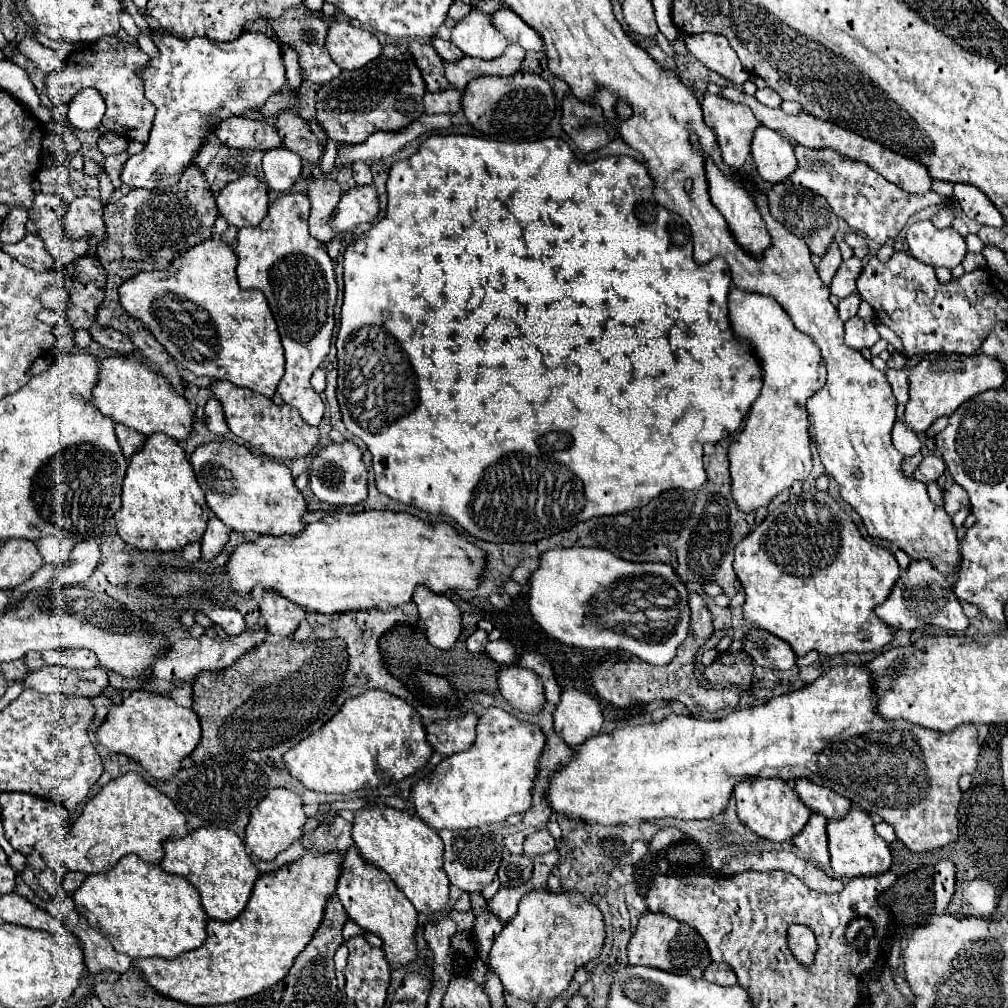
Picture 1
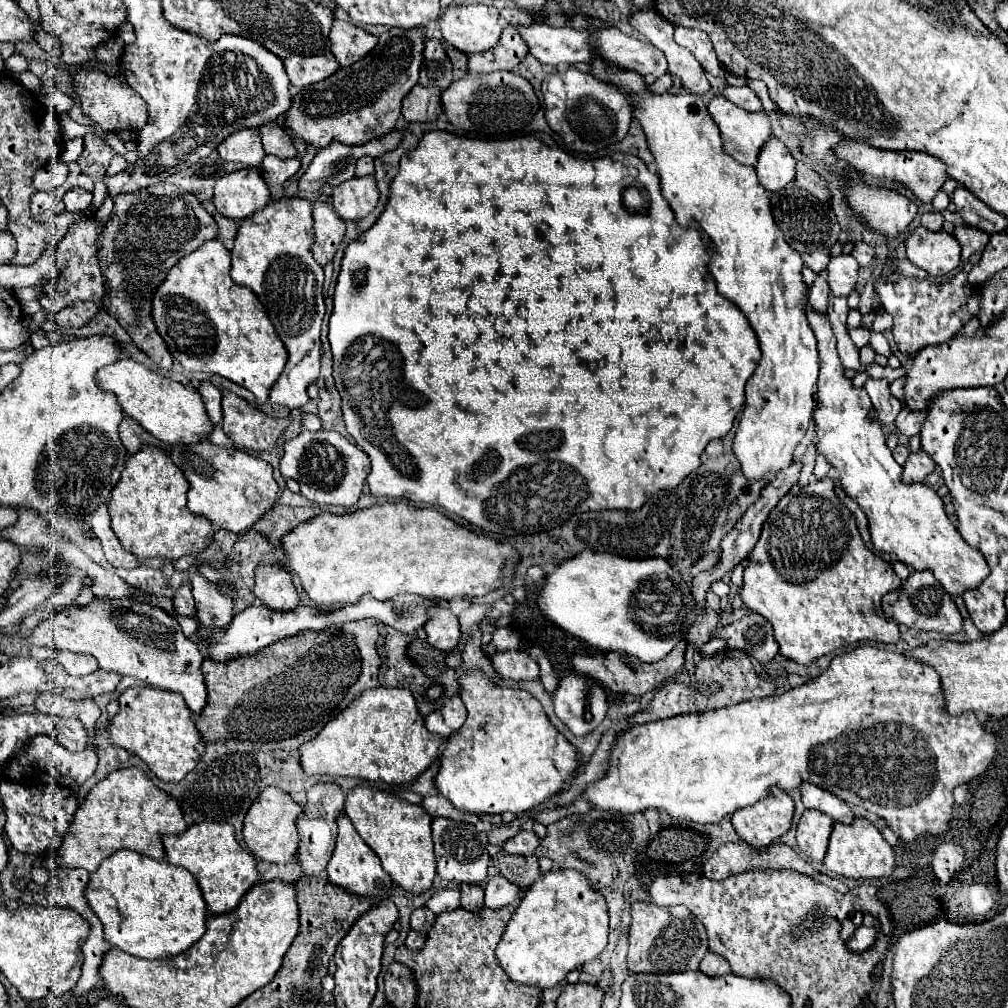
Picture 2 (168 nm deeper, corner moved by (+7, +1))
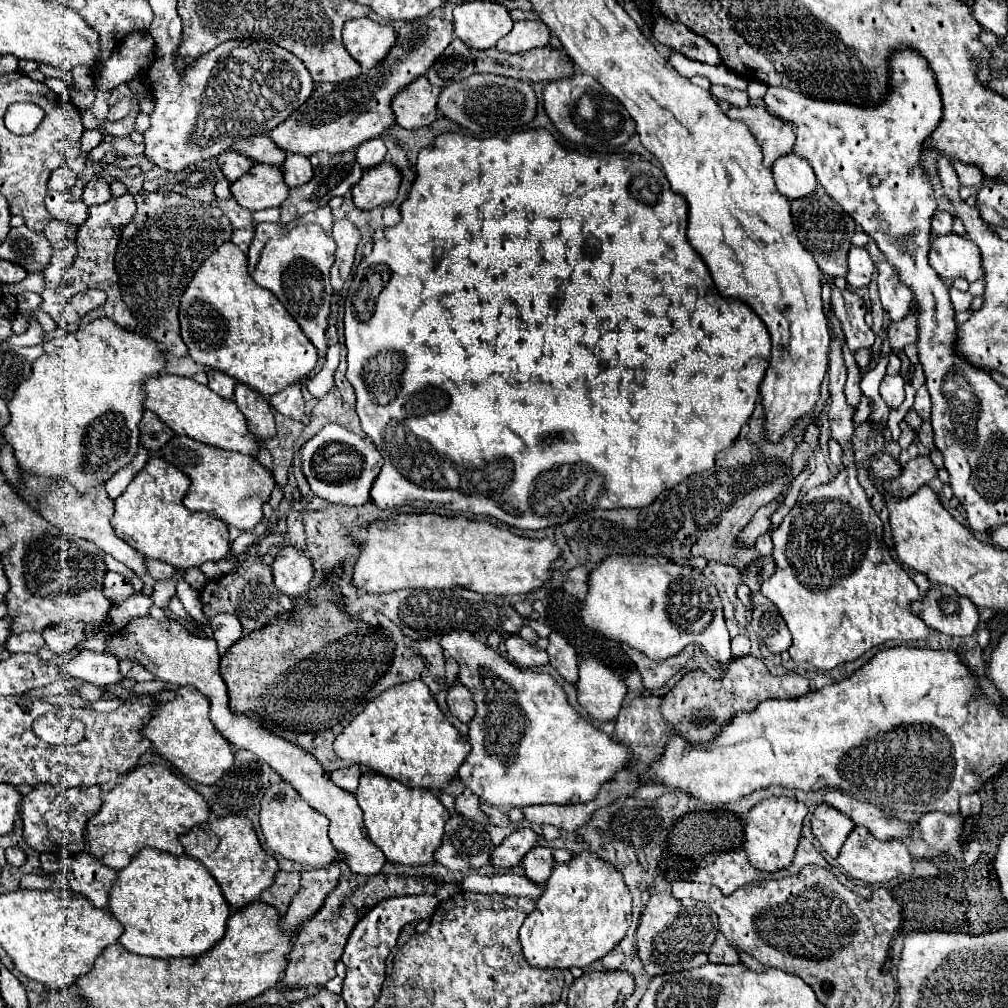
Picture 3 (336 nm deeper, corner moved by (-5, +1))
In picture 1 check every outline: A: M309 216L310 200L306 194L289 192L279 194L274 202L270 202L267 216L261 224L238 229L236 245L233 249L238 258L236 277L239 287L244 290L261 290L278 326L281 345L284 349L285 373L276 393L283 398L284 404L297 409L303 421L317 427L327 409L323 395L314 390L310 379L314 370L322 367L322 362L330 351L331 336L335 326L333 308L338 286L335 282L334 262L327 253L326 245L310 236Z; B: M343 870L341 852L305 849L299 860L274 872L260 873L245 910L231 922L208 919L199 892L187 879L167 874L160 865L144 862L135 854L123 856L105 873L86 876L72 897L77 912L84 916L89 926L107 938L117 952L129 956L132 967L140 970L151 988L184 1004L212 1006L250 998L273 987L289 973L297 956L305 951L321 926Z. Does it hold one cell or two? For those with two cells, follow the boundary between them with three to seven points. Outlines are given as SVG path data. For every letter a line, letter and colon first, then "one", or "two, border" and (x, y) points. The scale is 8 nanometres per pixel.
A: one
B: two, border (208, 919), (205, 925), (206, 937), (195, 949), (170, 958), (154, 956), (132, 960)

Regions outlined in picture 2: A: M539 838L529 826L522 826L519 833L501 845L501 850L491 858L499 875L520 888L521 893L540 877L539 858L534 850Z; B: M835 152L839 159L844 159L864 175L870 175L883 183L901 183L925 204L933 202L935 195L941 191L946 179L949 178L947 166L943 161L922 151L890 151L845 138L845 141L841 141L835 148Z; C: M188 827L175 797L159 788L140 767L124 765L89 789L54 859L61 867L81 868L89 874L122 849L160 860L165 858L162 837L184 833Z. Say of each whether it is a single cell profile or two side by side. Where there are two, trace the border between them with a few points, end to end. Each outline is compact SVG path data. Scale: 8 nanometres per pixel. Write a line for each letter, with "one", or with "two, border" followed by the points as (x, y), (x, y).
A: two, border (501, 850), (511, 854), (533, 854)
B: one
C: one

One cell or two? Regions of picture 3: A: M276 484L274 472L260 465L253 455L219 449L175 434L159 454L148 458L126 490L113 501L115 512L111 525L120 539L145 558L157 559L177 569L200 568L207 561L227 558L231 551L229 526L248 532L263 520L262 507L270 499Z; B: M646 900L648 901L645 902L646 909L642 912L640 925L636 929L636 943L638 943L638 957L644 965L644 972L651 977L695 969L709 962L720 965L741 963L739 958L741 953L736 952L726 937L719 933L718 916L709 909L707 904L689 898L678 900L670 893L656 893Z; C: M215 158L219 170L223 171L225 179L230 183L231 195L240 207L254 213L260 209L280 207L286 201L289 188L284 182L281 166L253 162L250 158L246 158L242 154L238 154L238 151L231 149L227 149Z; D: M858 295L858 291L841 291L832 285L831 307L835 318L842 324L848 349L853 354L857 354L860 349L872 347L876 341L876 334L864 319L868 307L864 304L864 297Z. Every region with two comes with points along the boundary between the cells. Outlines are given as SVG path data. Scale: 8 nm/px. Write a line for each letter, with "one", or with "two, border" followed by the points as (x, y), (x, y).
A: two, border (158, 454), (189, 479), (182, 501), (191, 510), (211, 514), (228, 526)
B: two, border (719, 933), (709, 948), (707, 954), (709, 961)
C: two, border (255, 162), (241, 177), (236, 178), (230, 183)
D: one

